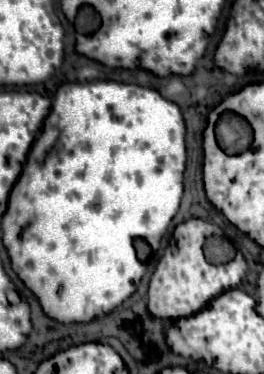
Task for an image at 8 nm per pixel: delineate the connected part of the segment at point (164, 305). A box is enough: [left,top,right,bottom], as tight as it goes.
[148,219,246,321]

